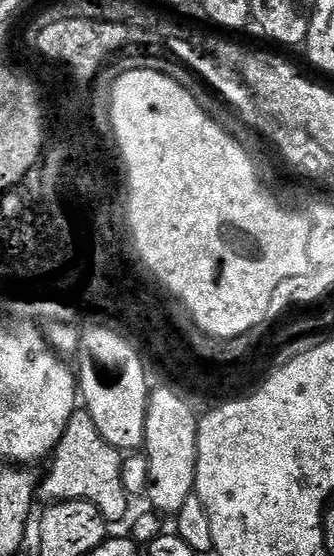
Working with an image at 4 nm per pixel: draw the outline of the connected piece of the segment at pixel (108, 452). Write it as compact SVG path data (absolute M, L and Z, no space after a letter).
M76 408L59 444L53 450L50 461L51 470L48 471L47 478L43 477L41 481L41 493L43 497L48 497L48 502L88 501L98 507L101 515L109 523L115 523L123 516L128 516L129 498L121 483L123 463L120 450L101 439L101 431L97 431L97 426L93 424L93 419L86 409Z

